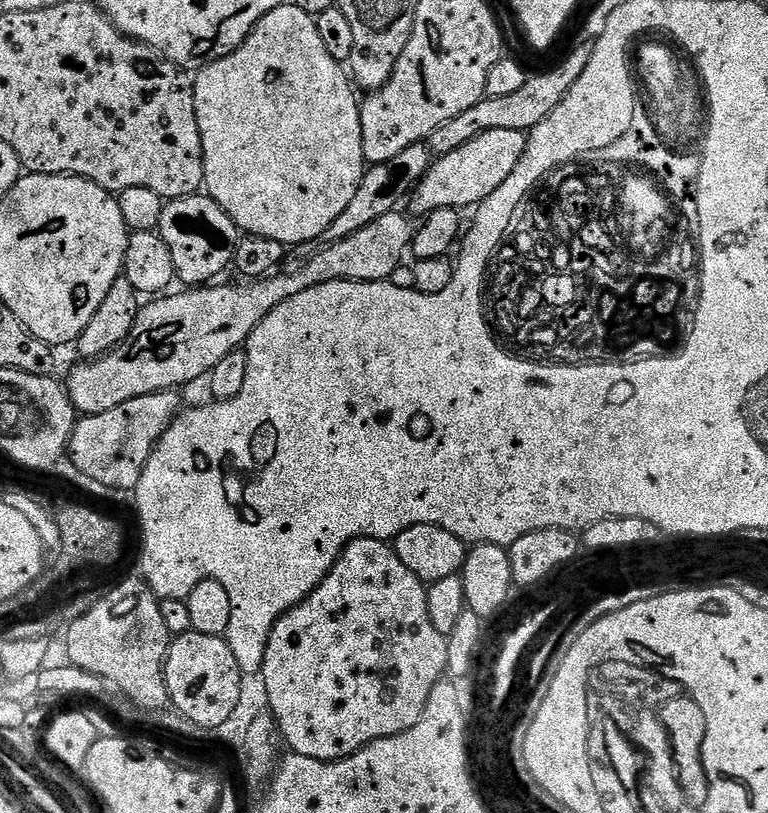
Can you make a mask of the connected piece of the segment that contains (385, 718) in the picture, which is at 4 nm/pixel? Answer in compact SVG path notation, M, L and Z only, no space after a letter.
M362 538L352 540L344 547L344 552L338 562L326 574L320 585L308 595L298 606L294 606L285 616L278 618L274 630L268 639L264 664L259 673L265 676L267 693L269 694L268 711L276 720L276 727L282 737L283 743L289 744L291 751L298 756L318 758L319 760L341 760L358 750L362 750L370 742L390 738L394 734L402 734L410 730L422 718L422 710L426 710L426 702L430 698L430 690L439 680L445 679L448 671L447 648L449 637L438 634L434 622L430 622L430 610L426 607L428 597L427 587L422 581L406 570L402 558L398 558L395 547L383 540Z

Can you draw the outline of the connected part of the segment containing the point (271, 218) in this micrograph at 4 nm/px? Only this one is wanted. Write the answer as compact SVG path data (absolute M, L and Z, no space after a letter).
M286 2L278 6L278 10L270 10L266 18L254 26L254 30L226 58L218 58L218 62L208 64L199 69L194 76L194 110L198 114L198 130L202 138L202 154L204 155L203 187L226 214L240 228L241 233L262 238L274 238L274 242L282 242L286 246L292 244L308 244L311 240L319 241L334 226L334 218L346 210L346 205L354 199L354 194L362 182L366 171L366 161L362 150L362 122L360 121L361 101L356 100L357 89L350 79L349 73L342 69L341 61L330 58L322 37L318 34L316 18L306 14L306 10L298 10L295 2Z

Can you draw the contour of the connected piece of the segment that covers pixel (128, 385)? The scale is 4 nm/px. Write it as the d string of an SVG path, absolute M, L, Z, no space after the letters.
M397 210L382 214L378 222L370 222L370 226L350 234L350 238L324 244L321 252L314 253L293 272L280 270L258 280L240 282L244 284L216 282L211 286L192 286L180 290L184 292L173 291L149 299L141 307L134 330L117 348L97 360L80 362L69 374L66 387L72 405L77 413L86 416L106 414L106 410L114 410L114 406L122 406L130 402L130 398L180 390L183 384L203 381L226 354L243 349L254 326L258 326L274 306L282 306L286 298L335 280L388 280L397 266L405 263L404 252L406 256L412 246L414 224L402 213Z

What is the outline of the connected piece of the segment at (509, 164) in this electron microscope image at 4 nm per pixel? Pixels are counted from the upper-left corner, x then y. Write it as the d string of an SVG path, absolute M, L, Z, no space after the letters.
M490 130L480 132L466 146L458 146L458 150L450 150L450 154L433 160L432 168L420 179L410 196L410 205L419 214L427 214L434 210L475 209L483 200L490 198L510 174L514 174L514 166L522 158L528 148L528 137L518 130Z

